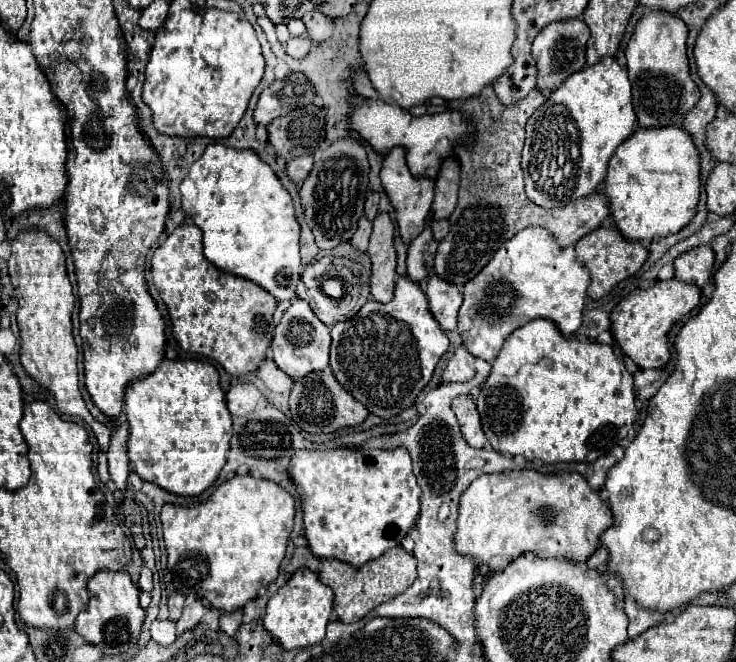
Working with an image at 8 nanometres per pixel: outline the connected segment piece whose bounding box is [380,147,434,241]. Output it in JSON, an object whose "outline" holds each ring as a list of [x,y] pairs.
{"outline":[[[392,147],[384,157],[384,165],[380,171],[382,185],[396,209],[396,219],[400,225],[400,235],[404,241],[412,241],[422,233],[424,221],[430,213],[430,205],[434,199],[434,179],[428,177],[414,177],[406,165],[406,147]]]}

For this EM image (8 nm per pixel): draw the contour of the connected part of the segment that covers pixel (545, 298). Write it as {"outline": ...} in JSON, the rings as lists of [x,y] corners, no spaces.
{"outline":[[[540,225],[526,227],[518,231],[512,239],[508,239],[490,259],[490,263],[476,275],[472,277],[464,287],[464,303],[458,313],[458,333],[464,339],[464,347],[480,359],[486,359],[488,363],[496,359],[500,353],[504,341],[512,331],[518,327],[526,325],[532,319],[550,319],[558,325],[560,333],[570,339],[574,333],[582,327],[582,313],[584,305],[588,299],[588,287],[590,287],[590,271],[566,249],[562,249],[556,241],[556,237]]]}

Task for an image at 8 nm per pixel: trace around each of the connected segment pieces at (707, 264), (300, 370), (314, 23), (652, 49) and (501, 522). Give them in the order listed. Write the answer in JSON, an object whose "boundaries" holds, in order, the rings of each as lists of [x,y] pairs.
{"boundaries":[[[[698,245],[698,247],[682,253],[680,257],[676,257],[676,261],[674,261],[676,273],[674,275],[684,283],[704,287],[714,273],[714,261],[716,261],[716,255],[714,255],[712,247]]],[[[296,299],[282,315],[282,321],[274,329],[272,337],[272,359],[292,379],[300,379],[312,371],[330,367],[330,329],[314,315],[310,305]]],[[[310,11],[310,13],[306,13],[306,15],[302,17],[302,21],[304,21],[304,25],[306,25],[308,35],[310,35],[314,41],[318,41],[318,43],[326,41],[326,39],[332,35],[332,31],[334,31],[334,19],[328,17],[328,15],[324,15],[324,13],[320,13],[320,11]]],[[[646,11],[646,15],[636,23],[626,47],[626,69],[632,83],[634,111],[640,127],[682,125],[684,115],[694,107],[694,103],[698,103],[700,89],[690,77],[686,39],[688,27],[674,13]]],[[[506,471],[496,475],[478,477],[462,495],[458,505],[454,545],[460,555],[470,555],[476,569],[484,567],[484,573],[498,573],[510,561],[524,553],[538,557],[566,559],[570,563],[584,563],[596,549],[598,537],[610,527],[610,509],[600,499],[598,491],[590,489],[580,473],[542,475],[538,471]]]]}

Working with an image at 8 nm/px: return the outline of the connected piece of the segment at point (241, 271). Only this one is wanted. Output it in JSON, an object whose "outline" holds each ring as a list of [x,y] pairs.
{"outline":[[[220,143],[206,147],[202,157],[190,167],[188,177],[182,181],[182,207],[190,219],[204,233],[204,255],[218,269],[240,275],[264,287],[278,301],[292,299],[302,275],[300,263],[300,223],[296,219],[294,203],[288,189],[280,183],[268,163],[264,163],[252,149],[234,149]]]}

